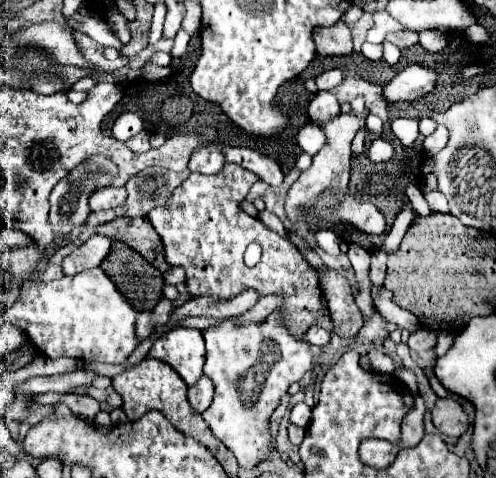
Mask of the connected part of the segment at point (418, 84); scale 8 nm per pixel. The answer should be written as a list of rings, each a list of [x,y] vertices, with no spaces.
[[[411,65],[399,71],[381,91],[381,97],[387,103],[401,103],[401,101],[415,101],[425,97],[437,83],[437,73],[433,69]]]

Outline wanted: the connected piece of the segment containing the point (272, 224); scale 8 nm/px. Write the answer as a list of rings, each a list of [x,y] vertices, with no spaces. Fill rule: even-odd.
[[[261,211],[259,213],[259,219],[269,227],[269,229],[273,229],[273,231],[277,231],[279,235],[283,235],[285,237],[285,227],[283,227],[283,223],[281,223],[281,219],[277,217],[277,215],[273,215],[273,213],[269,213],[269,211]]]

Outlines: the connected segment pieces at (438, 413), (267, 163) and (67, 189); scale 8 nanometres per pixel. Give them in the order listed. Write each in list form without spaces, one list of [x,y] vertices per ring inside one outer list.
[[[437,399],[431,411],[431,417],[433,417],[433,425],[443,435],[449,435],[449,437],[461,437],[469,427],[469,419],[465,411],[453,399]]]
[[[223,145],[225,151],[225,159],[231,163],[237,163],[253,173],[257,173],[261,177],[261,181],[265,181],[267,185],[281,185],[284,180],[284,173],[279,167],[279,163],[255,149],[249,147],[229,147]]]
[[[91,155],[87,157],[81,165],[77,165],[73,171],[69,171],[51,191],[49,203],[51,203],[51,211],[49,211],[49,223],[51,227],[55,227],[55,233],[61,237],[67,237],[77,225],[83,225],[87,221],[87,215],[91,213],[87,201],[91,197],[93,191],[111,185],[111,181],[115,181],[115,177],[119,175],[117,165],[105,157],[105,155]]]

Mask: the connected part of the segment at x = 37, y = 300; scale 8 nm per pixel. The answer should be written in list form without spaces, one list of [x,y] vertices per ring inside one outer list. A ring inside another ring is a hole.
[[[101,267],[87,269],[73,277],[61,277],[49,283],[31,281],[27,289],[21,289],[19,301],[7,313],[7,321],[23,329],[23,333],[49,359],[75,357],[75,359],[99,361],[99,363],[123,363],[131,355],[131,351],[139,343],[135,337],[135,319],[137,319],[137,309],[117,291],[115,283],[105,275]]]

